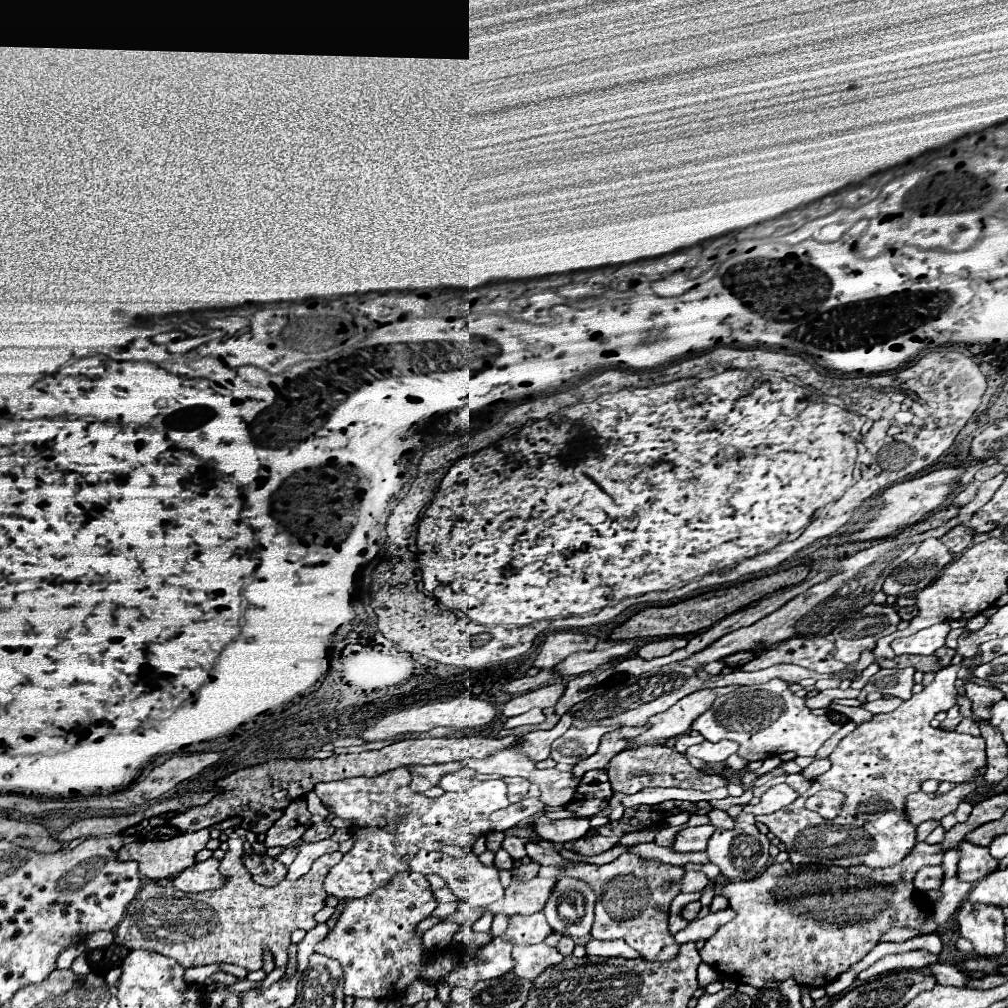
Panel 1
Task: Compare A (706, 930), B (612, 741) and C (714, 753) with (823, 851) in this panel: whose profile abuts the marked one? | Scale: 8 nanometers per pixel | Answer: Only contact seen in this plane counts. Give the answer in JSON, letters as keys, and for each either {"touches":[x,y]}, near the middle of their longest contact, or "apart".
{"A":"apart","B":"apart","C":"apart"}

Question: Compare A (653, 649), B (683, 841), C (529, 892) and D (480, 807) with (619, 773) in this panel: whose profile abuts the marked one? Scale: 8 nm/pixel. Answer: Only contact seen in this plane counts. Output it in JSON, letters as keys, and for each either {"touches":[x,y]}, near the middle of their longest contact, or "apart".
{"A":"apart","B":"apart","C":"apart","D":"apart"}

